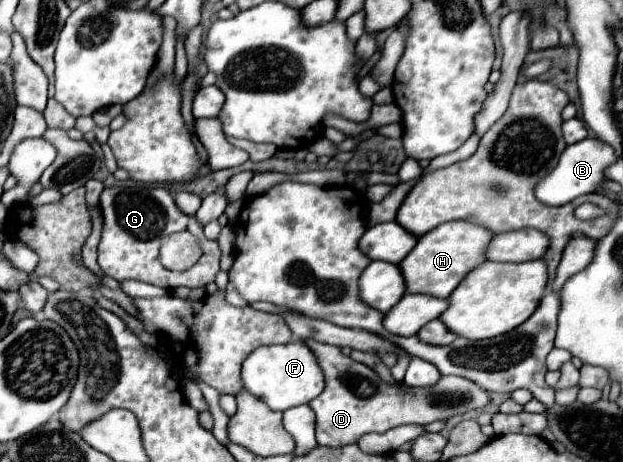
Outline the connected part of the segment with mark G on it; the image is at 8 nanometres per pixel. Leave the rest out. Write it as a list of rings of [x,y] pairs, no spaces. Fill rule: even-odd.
[[[127,185],[127,187],[107,187],[101,195],[101,213],[103,213],[103,237],[99,243],[99,267],[105,275],[125,281],[125,279],[139,279],[163,289],[173,287],[205,287],[215,281],[215,275],[219,273],[219,257],[221,249],[217,241],[207,241],[203,235],[201,223],[197,223],[195,217],[183,215],[171,193],[161,187],[149,187],[149,185]],[[177,231],[189,231],[199,237],[203,247],[203,257],[187,271],[169,271],[159,261],[159,247],[161,239],[177,233]]]

